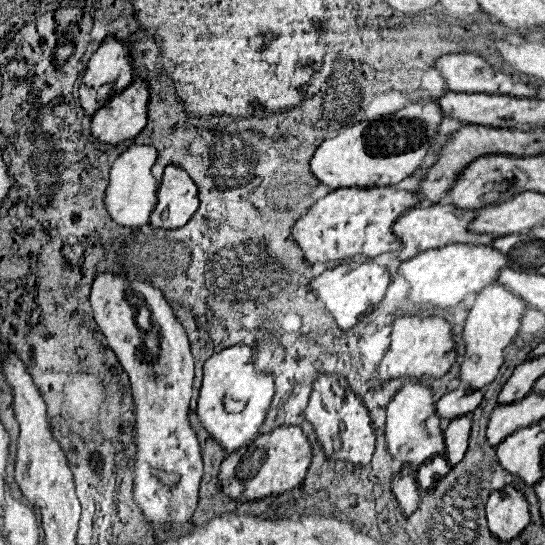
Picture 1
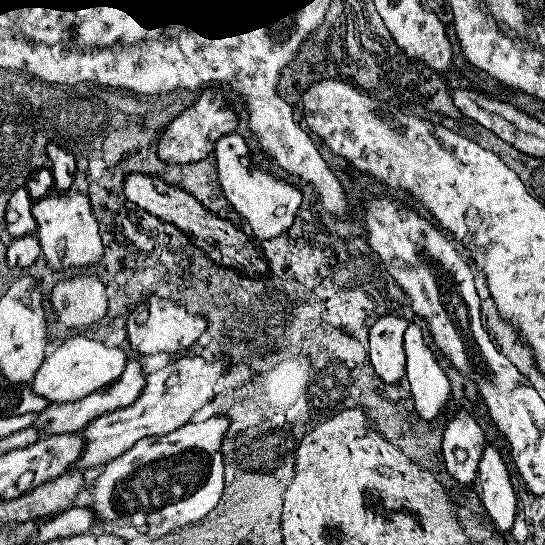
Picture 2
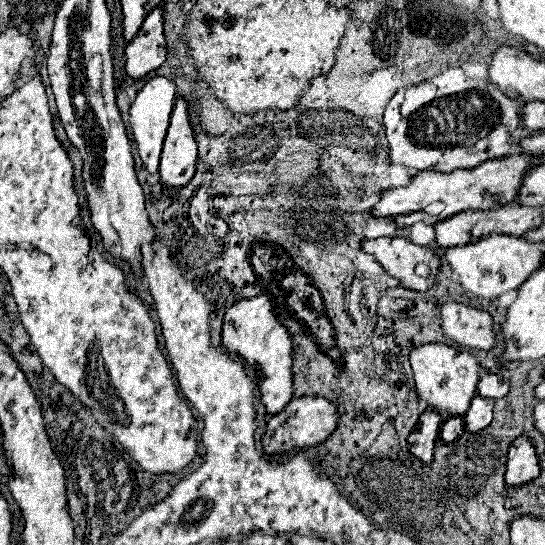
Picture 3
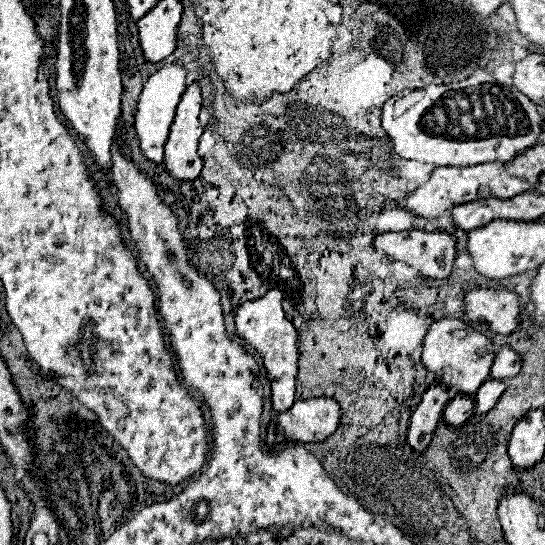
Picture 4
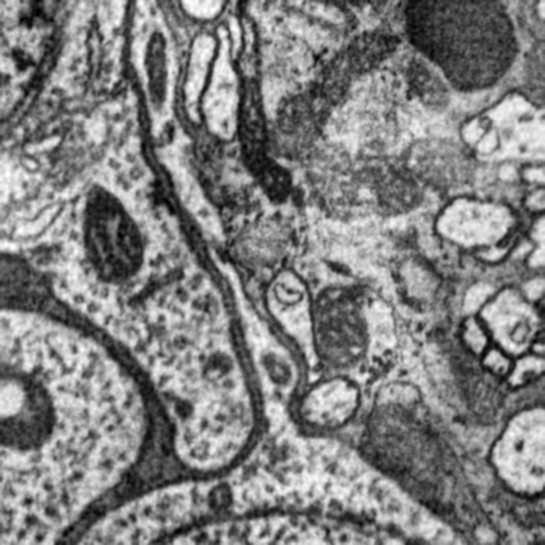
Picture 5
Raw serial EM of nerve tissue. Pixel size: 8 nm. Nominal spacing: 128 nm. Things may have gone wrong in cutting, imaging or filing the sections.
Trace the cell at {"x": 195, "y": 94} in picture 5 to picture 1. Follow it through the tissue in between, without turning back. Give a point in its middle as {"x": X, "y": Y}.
{"x": 131, "y": 196}

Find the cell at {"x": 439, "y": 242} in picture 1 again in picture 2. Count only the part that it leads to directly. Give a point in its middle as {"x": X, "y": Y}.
{"x": 59, "y": 417}

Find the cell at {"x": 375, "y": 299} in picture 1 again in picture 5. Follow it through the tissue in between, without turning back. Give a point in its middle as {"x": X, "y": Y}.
{"x": 484, "y": 229}

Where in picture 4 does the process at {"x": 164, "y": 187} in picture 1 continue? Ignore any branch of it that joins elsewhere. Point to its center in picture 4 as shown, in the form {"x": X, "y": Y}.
{"x": 181, "y": 151}

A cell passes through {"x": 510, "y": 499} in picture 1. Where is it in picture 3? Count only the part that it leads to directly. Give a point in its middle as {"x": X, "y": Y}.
{"x": 523, "y": 464}

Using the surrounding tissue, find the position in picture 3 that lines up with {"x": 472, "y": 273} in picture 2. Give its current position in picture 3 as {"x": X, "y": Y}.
{"x": 81, "y": 225}

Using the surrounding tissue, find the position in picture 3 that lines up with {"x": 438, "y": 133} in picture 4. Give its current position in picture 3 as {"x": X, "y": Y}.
{"x": 440, "y": 135}

